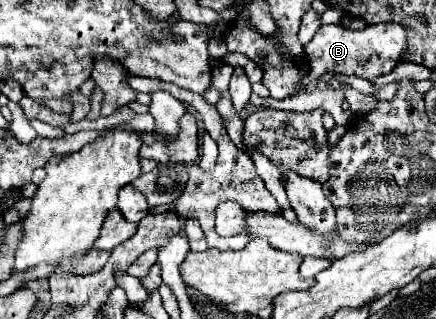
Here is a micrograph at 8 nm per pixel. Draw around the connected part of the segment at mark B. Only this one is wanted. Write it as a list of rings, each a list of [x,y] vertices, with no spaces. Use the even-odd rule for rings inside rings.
[[[397,22],[369,24],[361,32],[351,30],[343,24],[325,24],[305,46],[311,64],[303,84],[323,76],[325,72],[339,72],[345,76],[361,76],[365,80],[375,80],[379,76],[389,74],[399,62],[403,62],[405,48],[407,48],[405,28]]]

